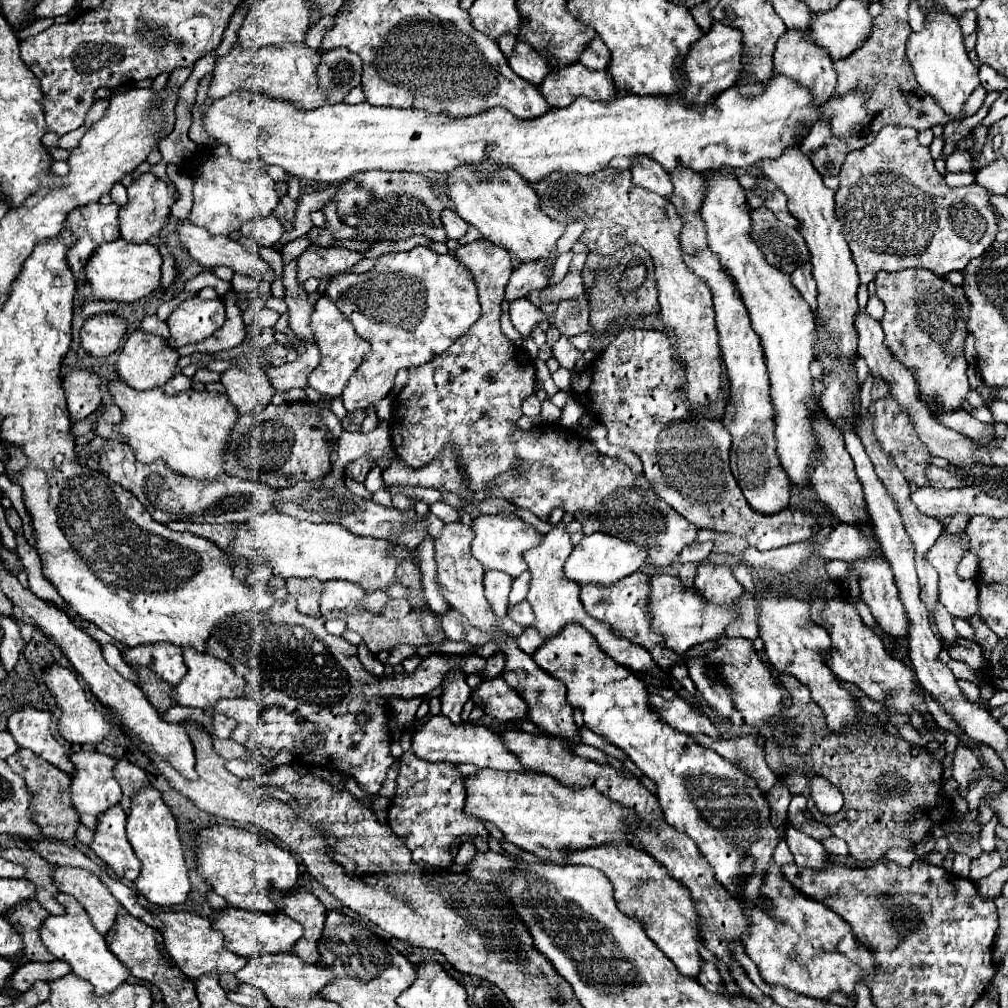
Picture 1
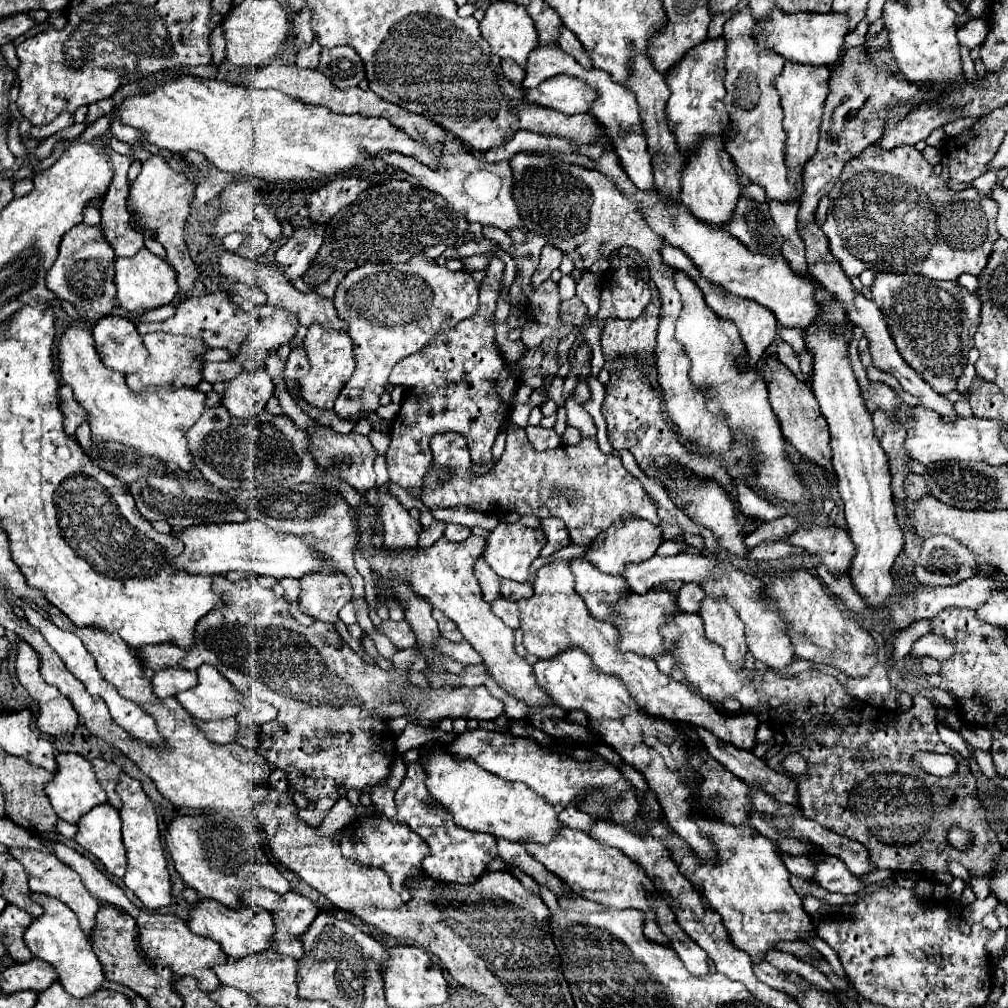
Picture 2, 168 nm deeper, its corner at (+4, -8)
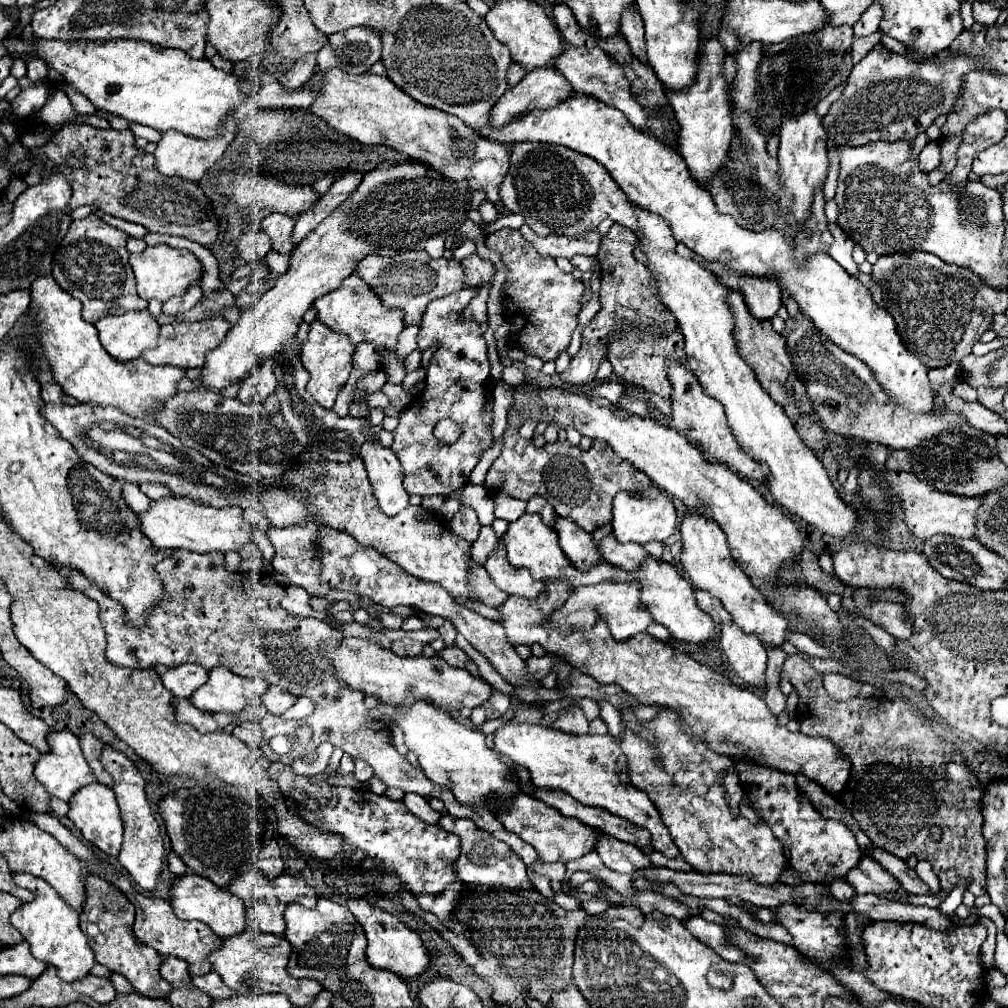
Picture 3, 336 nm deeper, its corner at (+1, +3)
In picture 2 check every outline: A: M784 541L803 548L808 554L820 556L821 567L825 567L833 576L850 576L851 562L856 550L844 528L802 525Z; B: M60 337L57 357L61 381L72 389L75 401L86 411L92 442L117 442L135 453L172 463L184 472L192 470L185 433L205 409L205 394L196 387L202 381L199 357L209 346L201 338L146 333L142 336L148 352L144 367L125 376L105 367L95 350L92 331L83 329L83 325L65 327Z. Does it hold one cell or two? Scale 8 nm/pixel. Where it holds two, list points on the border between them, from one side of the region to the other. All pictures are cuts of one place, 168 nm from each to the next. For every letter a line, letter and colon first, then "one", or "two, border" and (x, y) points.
A: one
B: two, border (126, 376), (126, 384), (135, 391), (164, 384), (195, 388)

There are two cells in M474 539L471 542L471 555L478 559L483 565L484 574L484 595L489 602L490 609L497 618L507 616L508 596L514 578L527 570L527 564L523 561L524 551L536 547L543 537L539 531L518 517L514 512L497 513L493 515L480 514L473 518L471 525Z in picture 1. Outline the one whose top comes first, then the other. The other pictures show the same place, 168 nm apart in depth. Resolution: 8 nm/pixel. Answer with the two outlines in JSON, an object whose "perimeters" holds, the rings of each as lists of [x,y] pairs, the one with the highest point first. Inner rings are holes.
{"perimeters":[[[[501,512],[497,515],[480,514],[477,518],[473,518],[471,527],[474,533],[474,539],[470,546],[471,555],[478,559],[484,570],[503,571],[513,578],[519,577],[527,570],[527,564],[522,558],[524,551],[536,547],[543,537],[543,534],[514,512]]],[[[486,570],[484,574],[484,595],[489,602],[490,609],[497,618],[507,616],[508,596],[514,578],[503,571]]]]}

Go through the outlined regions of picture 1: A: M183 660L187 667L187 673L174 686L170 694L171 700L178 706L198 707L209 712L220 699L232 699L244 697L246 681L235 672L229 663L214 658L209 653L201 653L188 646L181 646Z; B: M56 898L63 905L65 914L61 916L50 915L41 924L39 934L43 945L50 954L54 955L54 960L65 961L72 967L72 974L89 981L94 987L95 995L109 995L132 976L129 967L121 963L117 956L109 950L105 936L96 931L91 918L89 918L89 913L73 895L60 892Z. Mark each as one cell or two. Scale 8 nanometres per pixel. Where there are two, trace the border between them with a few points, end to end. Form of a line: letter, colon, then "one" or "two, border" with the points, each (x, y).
A: one
B: one

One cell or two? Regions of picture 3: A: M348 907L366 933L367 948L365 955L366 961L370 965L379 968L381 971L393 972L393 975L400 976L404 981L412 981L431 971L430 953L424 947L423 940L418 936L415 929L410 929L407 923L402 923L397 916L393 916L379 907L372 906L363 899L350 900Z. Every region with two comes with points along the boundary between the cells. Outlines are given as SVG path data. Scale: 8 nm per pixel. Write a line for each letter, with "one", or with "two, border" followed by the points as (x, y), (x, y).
A: one

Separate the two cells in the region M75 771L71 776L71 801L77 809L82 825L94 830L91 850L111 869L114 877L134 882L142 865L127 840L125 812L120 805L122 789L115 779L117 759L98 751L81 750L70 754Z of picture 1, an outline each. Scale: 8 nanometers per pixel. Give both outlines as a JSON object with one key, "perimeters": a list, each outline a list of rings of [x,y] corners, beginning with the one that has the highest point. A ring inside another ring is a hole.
{"perimeters":[[[[81,750],[78,753],[70,754],[70,758],[75,767],[71,776],[71,801],[77,809],[81,824],[95,830],[100,815],[109,808],[119,805],[122,799],[122,789],[114,774],[118,760],[110,755],[90,750]]],[[[115,805],[97,819],[91,850],[111,869],[114,877],[134,882],[142,865],[127,840],[127,818],[121,805]]]]}

